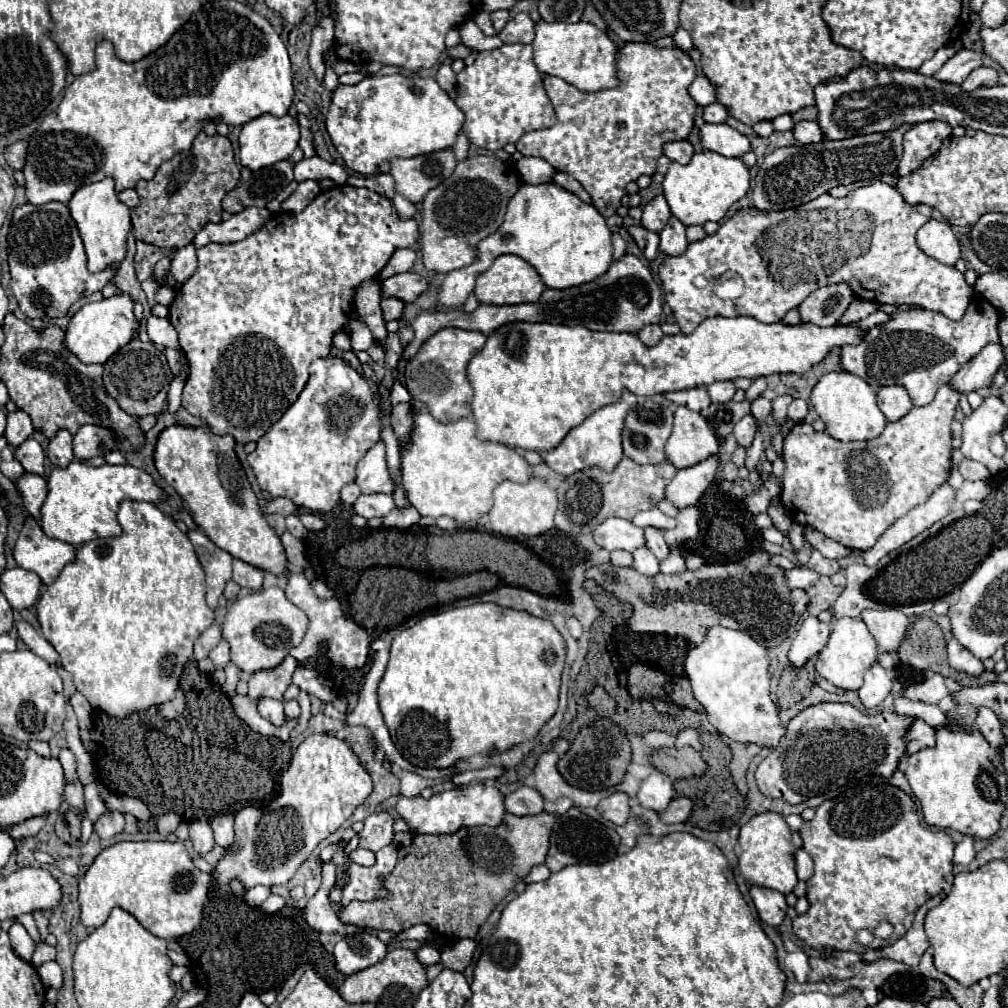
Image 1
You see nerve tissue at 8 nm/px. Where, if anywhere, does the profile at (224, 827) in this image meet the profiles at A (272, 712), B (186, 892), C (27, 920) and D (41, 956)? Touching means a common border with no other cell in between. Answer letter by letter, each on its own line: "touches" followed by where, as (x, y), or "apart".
A: apart
B: apart
C: apart
D: apart

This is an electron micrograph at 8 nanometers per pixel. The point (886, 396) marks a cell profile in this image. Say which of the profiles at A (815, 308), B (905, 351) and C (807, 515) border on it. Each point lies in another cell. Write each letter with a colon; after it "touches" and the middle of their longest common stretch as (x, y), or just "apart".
A: apart
B: touches (902, 387)
C: touches (901, 417)

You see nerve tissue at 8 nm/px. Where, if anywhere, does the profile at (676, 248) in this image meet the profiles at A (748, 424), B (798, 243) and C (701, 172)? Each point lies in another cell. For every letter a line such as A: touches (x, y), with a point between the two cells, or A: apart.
A: apart
B: touches (681, 253)
C: touches (679, 220)

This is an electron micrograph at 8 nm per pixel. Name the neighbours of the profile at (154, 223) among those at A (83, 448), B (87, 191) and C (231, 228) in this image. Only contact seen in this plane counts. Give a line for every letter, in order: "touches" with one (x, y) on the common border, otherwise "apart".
A: apart
B: touches (130, 219)
C: touches (203, 227)

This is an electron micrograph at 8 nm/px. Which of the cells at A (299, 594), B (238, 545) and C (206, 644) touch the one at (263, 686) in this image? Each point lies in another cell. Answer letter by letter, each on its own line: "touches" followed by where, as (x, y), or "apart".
A: touches (294, 658)
B: apart
C: apart

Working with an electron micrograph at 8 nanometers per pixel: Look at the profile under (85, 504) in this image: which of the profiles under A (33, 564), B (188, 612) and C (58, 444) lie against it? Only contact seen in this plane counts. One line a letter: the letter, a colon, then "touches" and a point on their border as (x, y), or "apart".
A: touches (54, 537)
B: touches (118, 520)
C: touches (63, 467)

